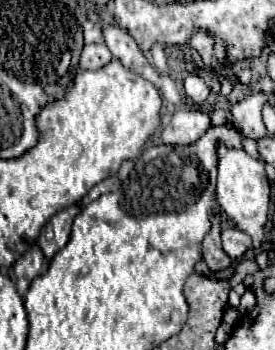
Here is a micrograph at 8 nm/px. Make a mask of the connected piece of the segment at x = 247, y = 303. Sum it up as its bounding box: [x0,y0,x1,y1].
[238,289,256,315]

